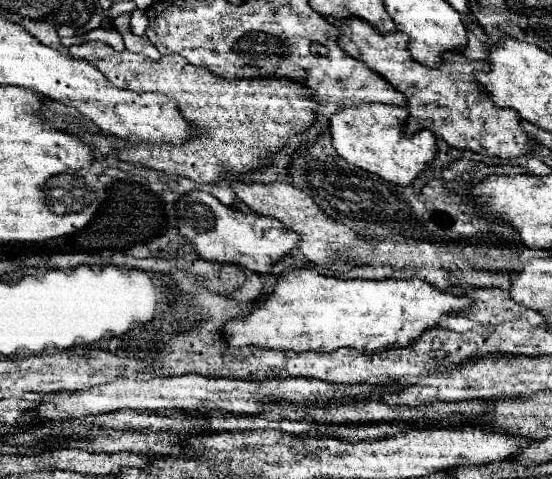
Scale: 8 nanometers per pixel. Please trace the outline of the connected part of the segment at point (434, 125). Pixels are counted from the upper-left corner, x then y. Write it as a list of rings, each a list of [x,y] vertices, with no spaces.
[[[349,18],[345,24],[335,26],[343,32],[339,40],[341,48],[349,50],[353,58],[365,62],[373,72],[381,74],[391,86],[407,96],[407,136],[427,128],[453,148],[497,158],[517,158],[535,150],[533,140],[521,128],[521,116],[515,110],[497,108],[475,80],[475,70],[489,70],[487,62],[471,62],[459,54],[449,56],[441,68],[427,68],[411,58],[409,36],[403,32],[383,36],[369,26],[369,22],[359,18]]]

